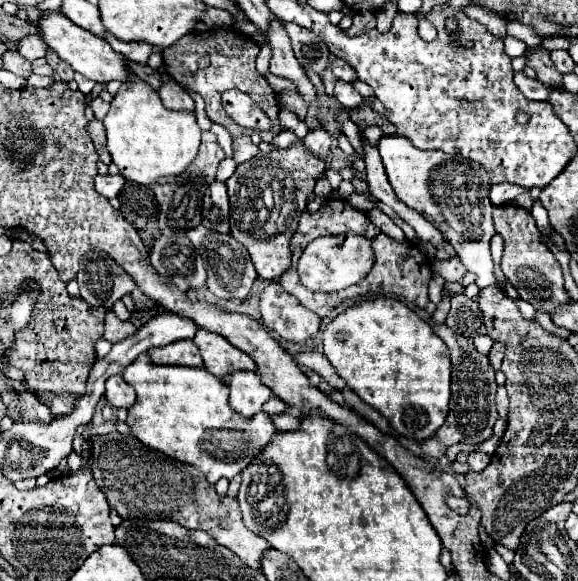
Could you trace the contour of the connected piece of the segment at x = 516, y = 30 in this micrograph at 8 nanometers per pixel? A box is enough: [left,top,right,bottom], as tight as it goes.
[507,22,543,48]

